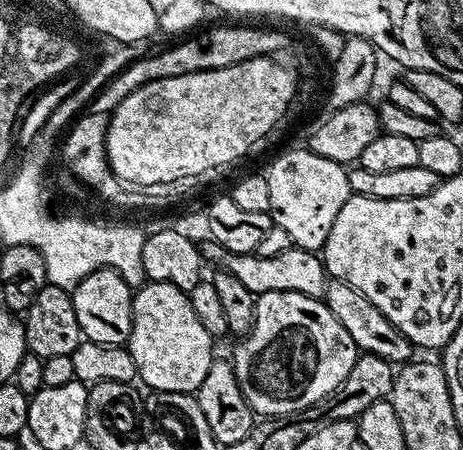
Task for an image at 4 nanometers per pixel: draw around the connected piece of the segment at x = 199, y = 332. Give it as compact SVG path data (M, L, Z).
M147 282L134 293L131 305L133 322L129 347L138 379L140 381L143 379L152 392L198 393L201 382L205 382L205 374L209 374L209 366L213 359L211 353L213 337L209 334L209 330L205 330L205 326L201 326L197 314L193 314L190 295L172 284Z

